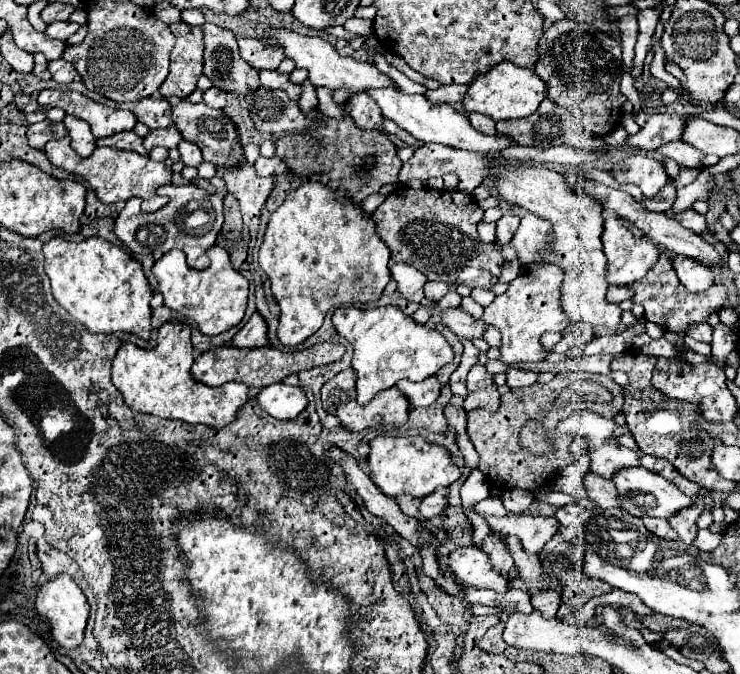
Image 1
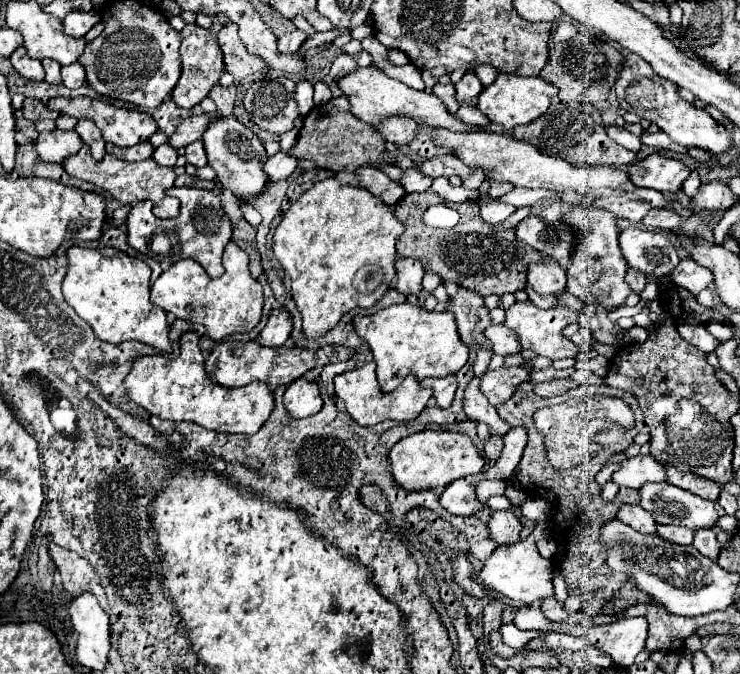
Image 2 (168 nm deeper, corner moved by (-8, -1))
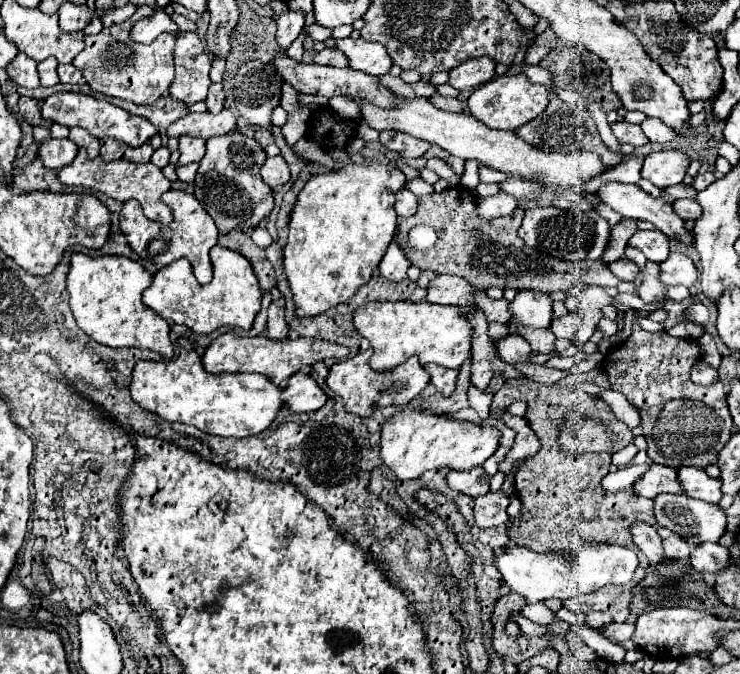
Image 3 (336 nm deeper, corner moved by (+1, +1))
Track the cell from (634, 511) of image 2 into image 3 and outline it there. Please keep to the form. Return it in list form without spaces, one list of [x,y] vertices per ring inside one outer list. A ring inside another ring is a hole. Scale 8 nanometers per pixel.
[[[634,524],[630,532],[634,536],[634,544],[648,556],[650,566],[656,566],[662,560],[666,560],[666,554],[662,552],[662,540],[660,540],[660,536],[658,536],[654,526]]]

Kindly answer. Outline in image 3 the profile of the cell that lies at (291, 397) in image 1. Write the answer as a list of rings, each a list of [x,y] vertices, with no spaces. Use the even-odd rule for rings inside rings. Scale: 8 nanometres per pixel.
[[[180,338],[178,344],[180,356],[176,360],[140,360],[134,368],[130,384],[132,398],[144,410],[154,412],[168,422],[182,422],[214,436],[246,438],[264,432],[284,405],[294,413],[310,413],[322,408],[328,400],[320,386],[316,386],[312,377],[304,372],[294,374],[284,389],[258,374],[210,376],[192,344],[186,338]]]

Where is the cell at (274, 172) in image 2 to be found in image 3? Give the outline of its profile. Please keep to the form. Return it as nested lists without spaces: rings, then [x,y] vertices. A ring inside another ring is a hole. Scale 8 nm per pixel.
[[[282,156],[268,158],[260,172],[262,172],[264,182],[266,182],[272,190],[278,190],[280,186],[284,186],[284,184],[290,182],[290,168],[288,168],[288,164],[286,164],[286,160],[284,160]]]

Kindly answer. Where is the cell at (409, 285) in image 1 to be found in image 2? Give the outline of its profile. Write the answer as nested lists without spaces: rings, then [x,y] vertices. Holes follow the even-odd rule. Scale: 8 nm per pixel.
[[[399,258],[395,262],[397,268],[397,290],[411,296],[419,294],[423,290],[421,282],[425,276],[425,270],[417,258]]]

